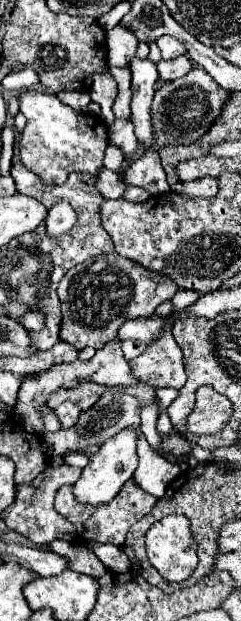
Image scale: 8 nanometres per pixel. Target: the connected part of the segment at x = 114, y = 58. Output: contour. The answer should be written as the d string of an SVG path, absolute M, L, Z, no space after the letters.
M122 25L106 31L106 47L108 47L108 65L114 67L130 67L132 59L136 57L138 39Z

